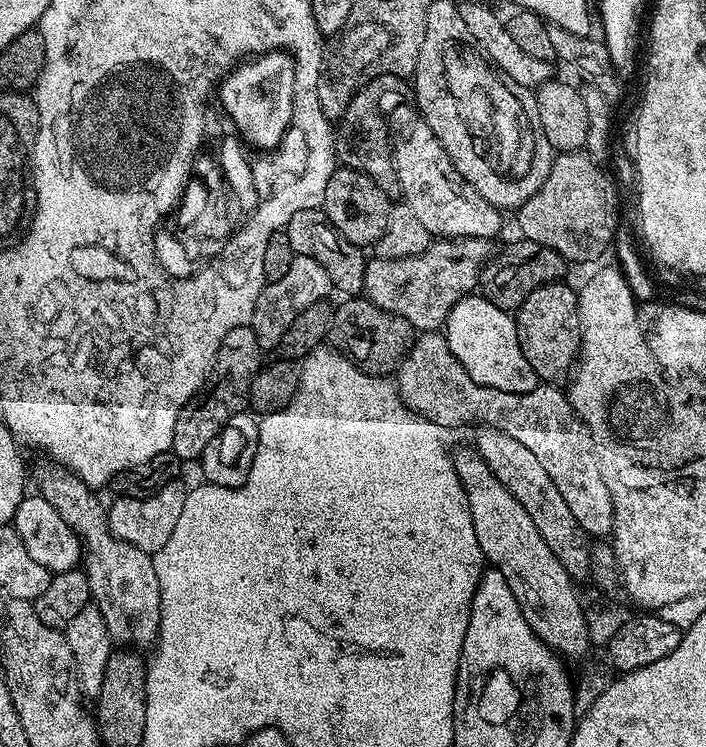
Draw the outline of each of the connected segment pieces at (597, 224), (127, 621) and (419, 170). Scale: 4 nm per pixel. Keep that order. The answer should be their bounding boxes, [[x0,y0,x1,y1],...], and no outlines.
[[515,151,621,264],[38,466,160,649],[390,103,501,241]]

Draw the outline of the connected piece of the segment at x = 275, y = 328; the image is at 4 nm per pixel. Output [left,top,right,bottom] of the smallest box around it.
[250,256,333,350]

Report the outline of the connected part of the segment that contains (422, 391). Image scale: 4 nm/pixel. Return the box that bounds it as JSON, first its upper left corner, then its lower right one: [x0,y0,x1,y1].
[394,331,614,538]

